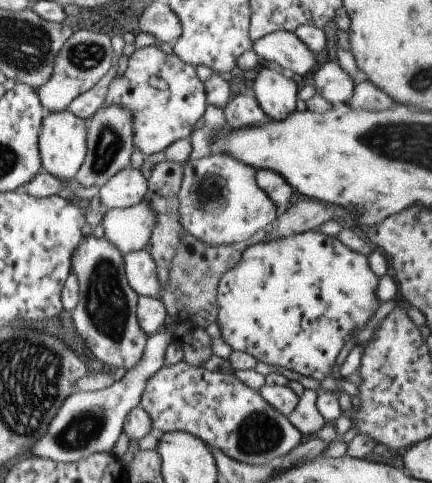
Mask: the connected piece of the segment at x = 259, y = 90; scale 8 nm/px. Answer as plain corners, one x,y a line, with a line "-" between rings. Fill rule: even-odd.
260,68
256,79
247,89
255,96
256,102
268,120
284,120
297,106
297,86
294,80
272,68

